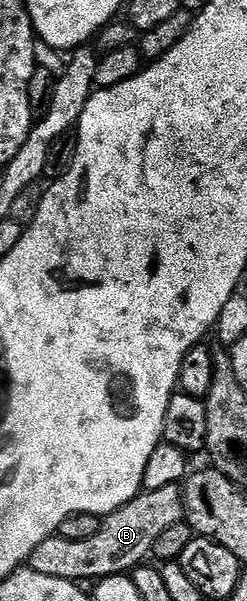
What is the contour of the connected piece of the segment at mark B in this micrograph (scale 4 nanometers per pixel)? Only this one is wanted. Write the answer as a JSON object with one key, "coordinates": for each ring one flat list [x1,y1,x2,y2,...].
{"coordinates":[[178,484,140,491,132,501,106,514,101,531,90,539,65,539,58,535,45,539,33,550,29,567,37,571,37,575,76,583,95,583,101,577,127,575,136,565,144,564,151,557,153,543,157,543,165,527,173,527,184,517,183,490]]}

